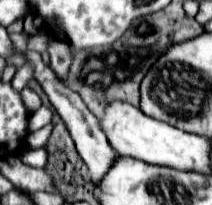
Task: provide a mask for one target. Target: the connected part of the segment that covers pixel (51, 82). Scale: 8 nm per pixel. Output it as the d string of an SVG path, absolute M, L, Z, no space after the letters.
M24 50L24 56L26 56L26 62L28 62L28 64L32 66L32 70L34 70L34 78L38 80L38 84L40 84L42 90L44 90L44 94L48 96L52 110L62 118L66 130L70 132L70 136L72 136L72 140L74 140L74 146L76 146L76 152L80 154L80 158L84 160L84 164L86 164L88 170L90 170L92 182L100 182L100 178L102 178L104 172L108 170L108 164L112 164L112 160L118 156L116 152L112 152L112 148L108 148L108 140L104 140L104 132L100 132L100 120L98 120L96 116L92 116L92 112L86 108L86 104L80 100L80 96L76 96L76 92L72 92L72 90L52 72L52 68L42 62L42 58L40 58L38 52Z

